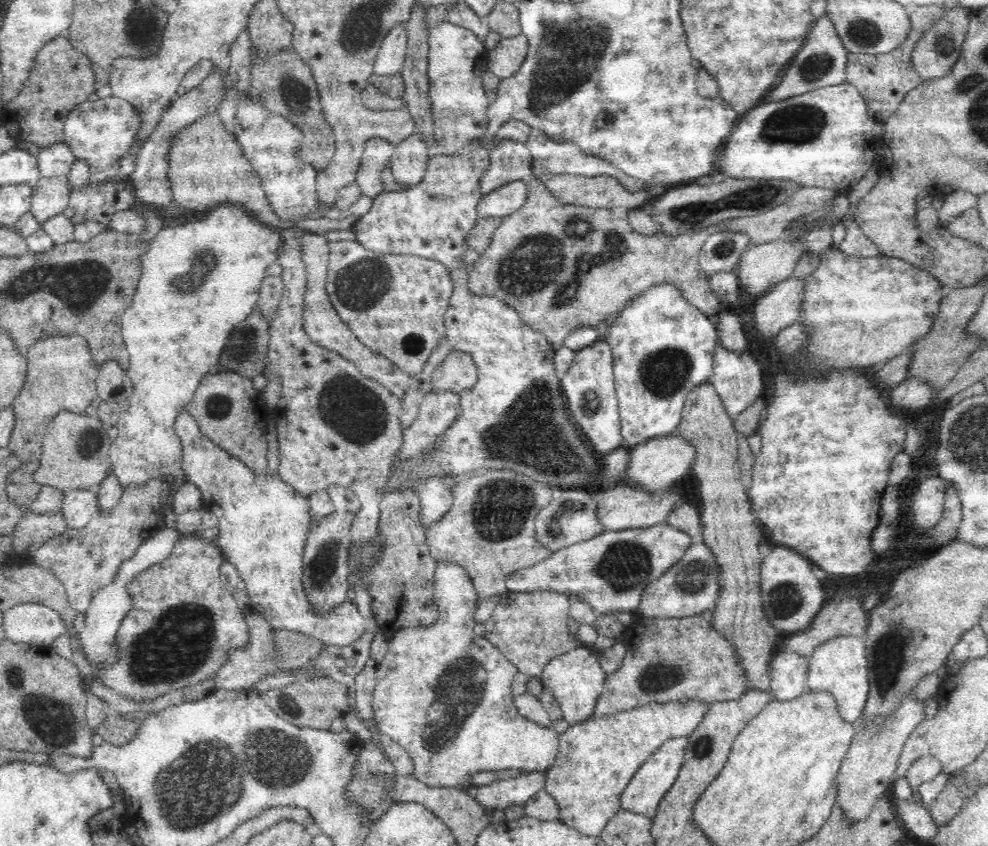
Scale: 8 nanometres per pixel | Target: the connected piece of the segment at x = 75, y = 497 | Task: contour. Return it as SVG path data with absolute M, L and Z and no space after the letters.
M98 487L67 490L62 501L61 513L67 528L84 528L100 514Z

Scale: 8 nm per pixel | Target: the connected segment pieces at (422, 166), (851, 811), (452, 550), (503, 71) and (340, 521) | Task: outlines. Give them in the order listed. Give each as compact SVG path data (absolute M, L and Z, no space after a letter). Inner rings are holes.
M415 130L395 147L391 156L391 171L401 186L416 186L424 180L429 163L428 146Z
M912 688L912 692L904 696L900 710L894 712L892 720L886 718L878 732L872 732L872 726L866 726L854 738L854 742L842 762L840 774L836 778L836 789L838 789L836 804L845 812L843 815L848 819L848 823L865 820L869 812L872 812L874 805L878 803L879 798L891 790L896 780L895 773L904 745L914 729L925 719L924 703L918 704L914 694Z
M490 469L482 475L474 474L452 486L452 508L438 522L425 529L431 556L437 562L452 562L466 569L477 594L477 604L480 605L507 590L505 582L509 574L552 556L553 551L536 540L535 522L540 510L555 497L556 492L550 486L510 469Z
M522 32L512 38L503 38L487 51L487 68L500 79L511 78L527 57L527 49L527 38Z
M332 512L328 516L314 520L303 556L303 587L313 612L319 616L328 616L336 606L347 599L346 591L351 574L350 551L353 544L352 523L356 512Z

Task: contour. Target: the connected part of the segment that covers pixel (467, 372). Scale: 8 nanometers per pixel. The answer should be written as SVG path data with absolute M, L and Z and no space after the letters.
M453 352L436 367L432 374L431 385L434 391L450 390L459 394L476 384L478 373L470 354Z

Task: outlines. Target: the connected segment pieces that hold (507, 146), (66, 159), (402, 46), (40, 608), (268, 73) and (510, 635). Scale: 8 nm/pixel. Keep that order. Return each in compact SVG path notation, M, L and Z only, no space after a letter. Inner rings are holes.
M502 139L490 150L490 166L480 180L480 191L488 194L510 182L528 181L534 162L527 143Z
M64 141L56 142L48 148L41 149L37 154L40 178L69 174L75 160L70 147Z
M401 24L392 26L392 30L384 37L384 42L376 56L373 76L392 77L401 74L407 42L407 27Z
M32 602L19 604L3 612L5 638L16 643L29 645L51 646L53 640L62 637L67 632L67 626L62 617L54 609Z
M278 51L263 57L252 52L251 65L252 89L255 96L268 110L288 118L304 135L296 157L312 164L316 172L324 170L335 155L335 134L326 122L320 104L318 85L313 79L311 68L295 51Z
M548 590L531 593L510 593L497 603L491 617L474 628L476 636L489 640L516 668L530 676L542 674L544 666L569 650L586 646L579 639L574 641L568 631L570 598Z

